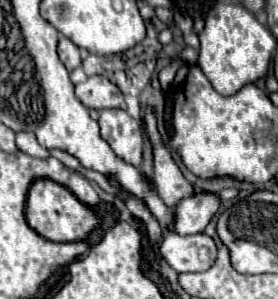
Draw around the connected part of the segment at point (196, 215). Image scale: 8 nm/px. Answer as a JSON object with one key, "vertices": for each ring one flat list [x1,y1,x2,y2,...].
{"vertices":[[211,191,195,193,193,197,187,197,181,201,181,205,173,211,173,223,169,225,169,231,179,235,197,235,203,233,209,219,217,213,219,199,213,197]]}

